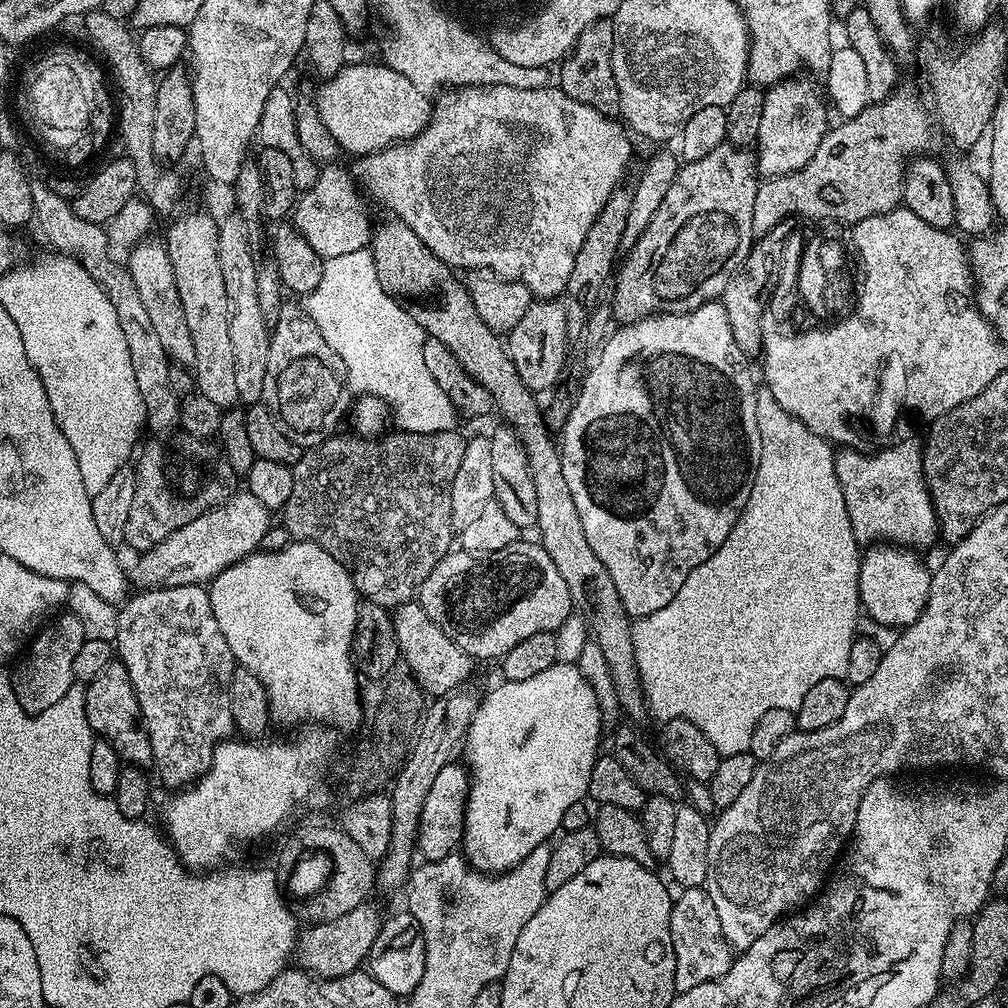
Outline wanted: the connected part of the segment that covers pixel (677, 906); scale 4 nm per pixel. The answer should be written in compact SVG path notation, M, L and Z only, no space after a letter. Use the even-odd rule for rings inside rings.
M703 887L685 888L672 901L670 914L670 938L674 946L674 982L677 992L694 990L694 986L702 986L702 982L710 982L722 978L726 970L730 970L734 959L734 950L726 942L726 934L722 934L722 922L718 918L718 910L714 910L714 902L710 902L707 891Z

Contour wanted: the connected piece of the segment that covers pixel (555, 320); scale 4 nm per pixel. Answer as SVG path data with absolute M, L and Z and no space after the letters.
M536 298L526 310L525 316L518 322L518 326L514 326L512 332L507 333L506 347L508 357L514 362L514 370L518 374L518 378L522 378L525 386L534 394L541 394L547 388L552 388L560 380L560 374L564 370L564 354L568 348L566 342L569 343L568 323L566 322L566 314L564 313L563 303L556 298Z

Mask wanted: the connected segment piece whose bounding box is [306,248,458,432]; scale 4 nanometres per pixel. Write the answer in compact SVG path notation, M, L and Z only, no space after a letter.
M368 248L357 252L330 256L324 260L322 280L313 292L307 293L306 311L315 322L322 338L342 358L348 371L348 386L353 393L376 396L390 409L397 429L405 432L446 432L457 427L458 413L446 398L442 386L434 382L434 374L426 370L426 358L422 358L424 349L424 331L408 312L407 307L396 297L391 296L378 282L378 270L374 270L374 258Z

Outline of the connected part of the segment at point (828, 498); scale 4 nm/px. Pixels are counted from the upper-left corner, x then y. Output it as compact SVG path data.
M766 386L756 389L756 405L754 414L758 418L758 434L760 435L760 457L756 473L750 486L750 498L738 518L734 522L734 530L726 534L726 542L702 562L682 582L682 590L662 606L662 610L654 610L654 614L639 617L632 624L632 642L634 644L634 658L640 675L640 688L644 691L644 702L647 711L657 716L657 721L686 718L714 742L720 751L721 757L732 754L742 754L748 751L750 737L754 735L754 722L766 714L771 708L781 708L795 712L802 706L802 698L810 691L810 686L822 682L822 678L847 677L850 666L850 646L857 635L856 619L862 616L860 603L860 557L861 545L856 539L854 530L850 526L850 514L846 510L846 502L842 498L842 486L838 486L836 460L834 448L829 441L824 440L814 430L810 430L798 418L794 418L770 394Z

